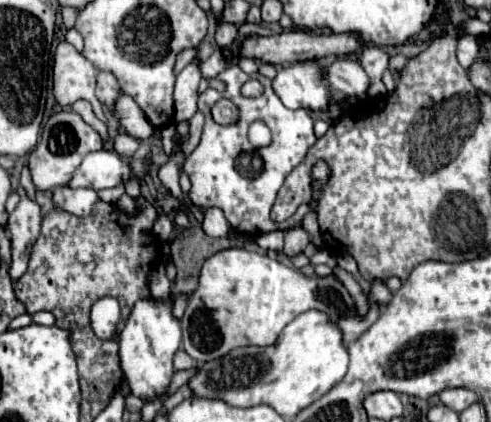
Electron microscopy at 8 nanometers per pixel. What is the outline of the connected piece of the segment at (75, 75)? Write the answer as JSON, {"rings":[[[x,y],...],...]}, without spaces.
{"rings":[[[61,41],[55,51],[53,95],[59,105],[73,105],[79,99],[97,101],[95,97],[97,67],[89,63],[71,43]]]}

